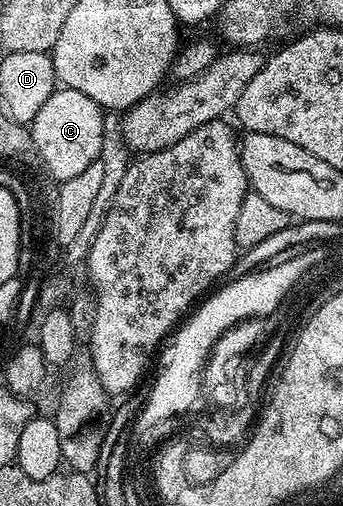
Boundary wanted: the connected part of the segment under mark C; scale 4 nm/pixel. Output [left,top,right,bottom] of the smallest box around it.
[31,88,106,183]

